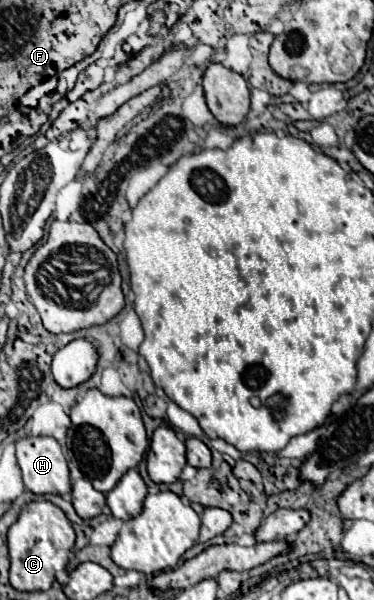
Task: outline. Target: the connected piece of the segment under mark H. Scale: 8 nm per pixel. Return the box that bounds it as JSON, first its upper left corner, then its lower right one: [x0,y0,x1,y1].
[16,437,72,495]

